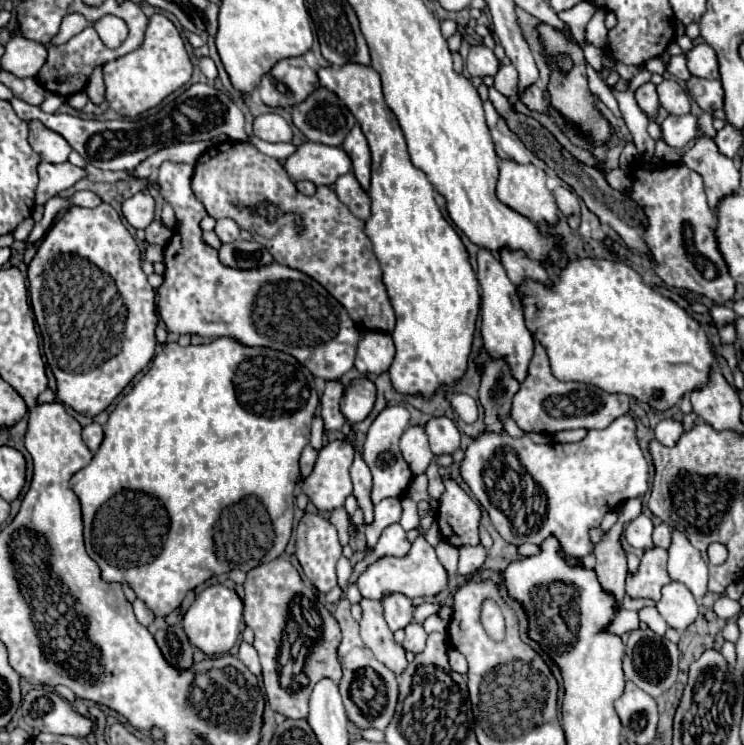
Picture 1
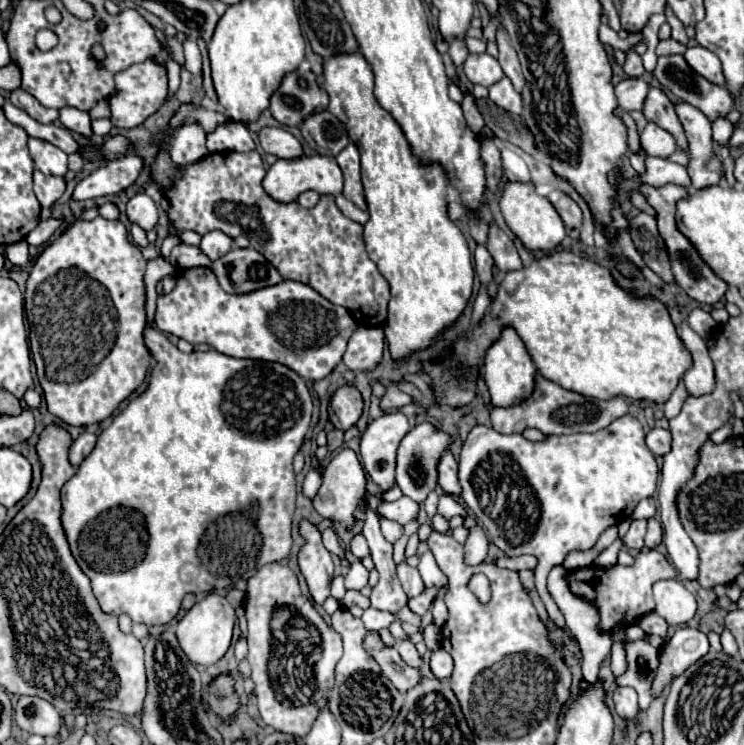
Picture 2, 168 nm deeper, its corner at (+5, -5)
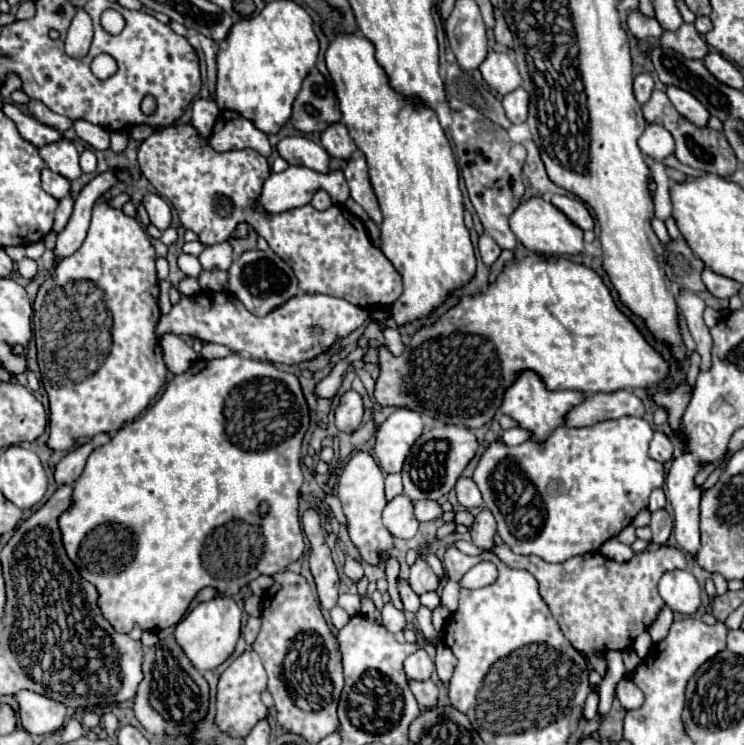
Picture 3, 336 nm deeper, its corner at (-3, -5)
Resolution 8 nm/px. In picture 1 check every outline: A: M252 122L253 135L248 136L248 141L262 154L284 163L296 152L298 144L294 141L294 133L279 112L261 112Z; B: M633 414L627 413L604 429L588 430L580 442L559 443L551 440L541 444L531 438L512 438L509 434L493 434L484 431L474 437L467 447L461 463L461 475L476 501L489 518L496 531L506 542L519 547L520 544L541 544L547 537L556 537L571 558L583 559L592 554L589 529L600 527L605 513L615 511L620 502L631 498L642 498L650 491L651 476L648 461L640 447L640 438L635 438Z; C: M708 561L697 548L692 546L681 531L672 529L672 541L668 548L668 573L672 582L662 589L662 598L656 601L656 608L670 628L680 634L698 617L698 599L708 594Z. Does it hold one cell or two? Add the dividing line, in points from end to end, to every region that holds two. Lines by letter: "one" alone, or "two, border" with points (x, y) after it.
A: two, border (253, 135), (257, 135), (269, 142), (294, 141)
B: one
C: two, border (672, 581), (680, 581), (697, 599)

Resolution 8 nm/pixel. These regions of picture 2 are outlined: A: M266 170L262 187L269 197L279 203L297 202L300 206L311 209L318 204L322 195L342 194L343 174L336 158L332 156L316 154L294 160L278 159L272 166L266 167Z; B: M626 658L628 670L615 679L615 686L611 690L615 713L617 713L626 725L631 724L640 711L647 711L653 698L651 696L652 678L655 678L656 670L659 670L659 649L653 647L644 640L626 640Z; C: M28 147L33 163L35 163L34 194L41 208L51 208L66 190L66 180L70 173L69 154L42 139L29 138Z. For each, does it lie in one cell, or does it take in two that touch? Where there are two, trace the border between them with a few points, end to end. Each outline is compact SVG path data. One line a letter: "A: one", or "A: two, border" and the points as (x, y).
A: two, border (320, 196), (315, 190), (309, 189), (302, 192), (297, 197), (297, 201)
B: two, border (616, 685), (628, 685), (635, 691), (637, 705), (640, 710)
C: two, border (35, 169), (38, 168), (45, 174), (66, 177)

